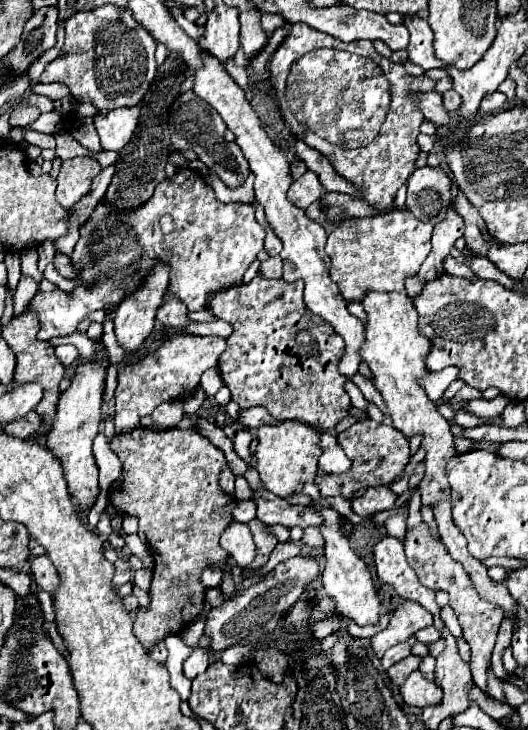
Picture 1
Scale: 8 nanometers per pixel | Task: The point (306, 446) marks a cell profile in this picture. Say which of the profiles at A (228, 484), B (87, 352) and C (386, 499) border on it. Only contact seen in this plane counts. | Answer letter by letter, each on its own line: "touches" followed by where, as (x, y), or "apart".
A: apart
B: apart
C: touches (357, 513)

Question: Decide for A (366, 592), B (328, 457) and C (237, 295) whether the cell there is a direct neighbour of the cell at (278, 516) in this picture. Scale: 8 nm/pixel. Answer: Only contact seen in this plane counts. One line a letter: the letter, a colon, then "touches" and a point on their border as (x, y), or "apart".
A: touches (321, 515)
B: apart
C: apart

